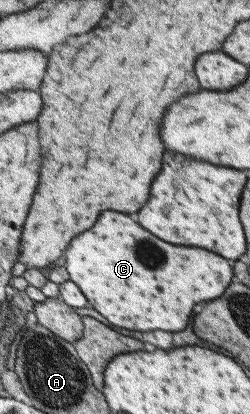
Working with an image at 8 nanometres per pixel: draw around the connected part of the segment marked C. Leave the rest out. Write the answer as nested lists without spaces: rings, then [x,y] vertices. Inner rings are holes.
[[[115,210],[103,214],[99,222],[83,232],[67,250],[65,267],[71,274],[71,280],[76,282],[93,308],[109,318],[111,324],[149,332],[149,330],[167,330],[167,332],[181,332],[189,326],[193,318],[193,308],[199,302],[209,302],[225,294],[229,284],[233,282],[233,266],[227,258],[193,246],[173,246],[163,242],[149,230],[145,230],[139,222],[129,218],[127,214],[119,214]]]

